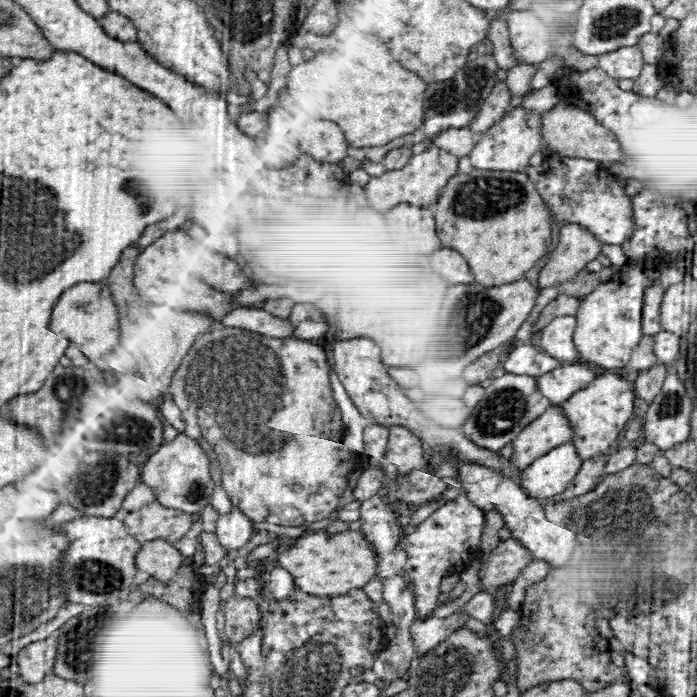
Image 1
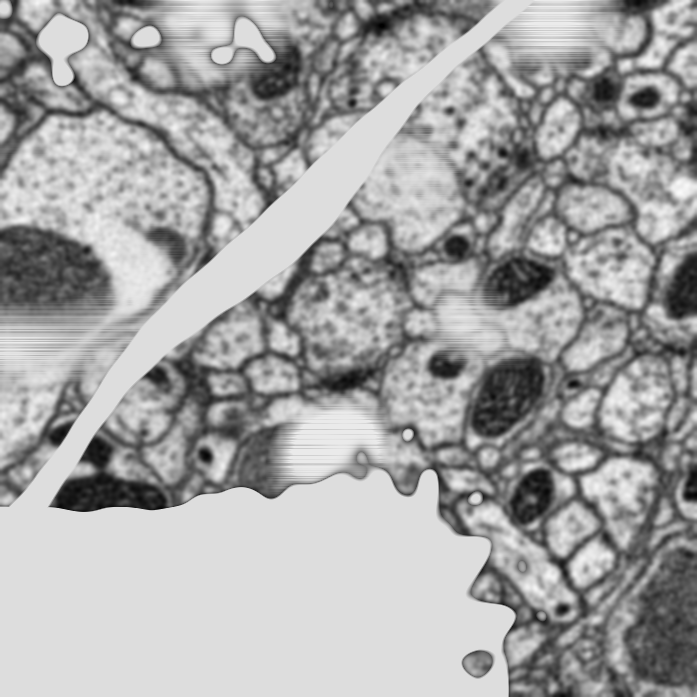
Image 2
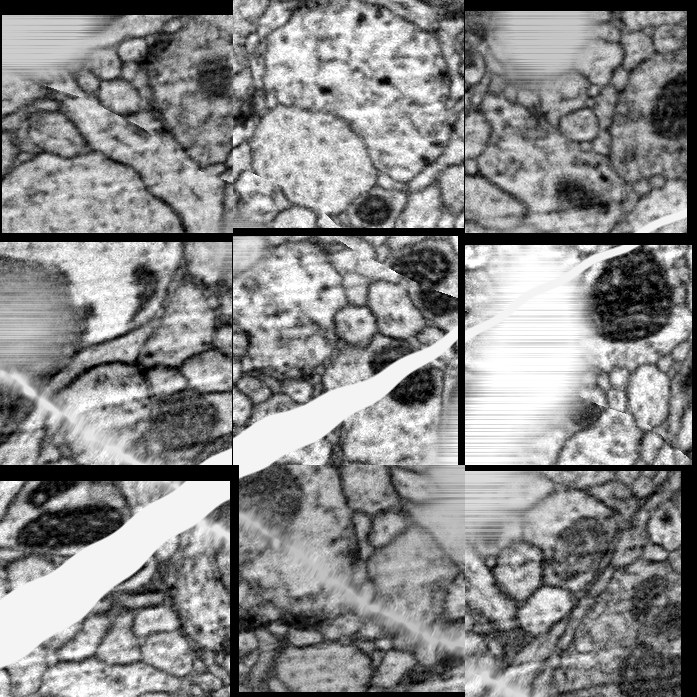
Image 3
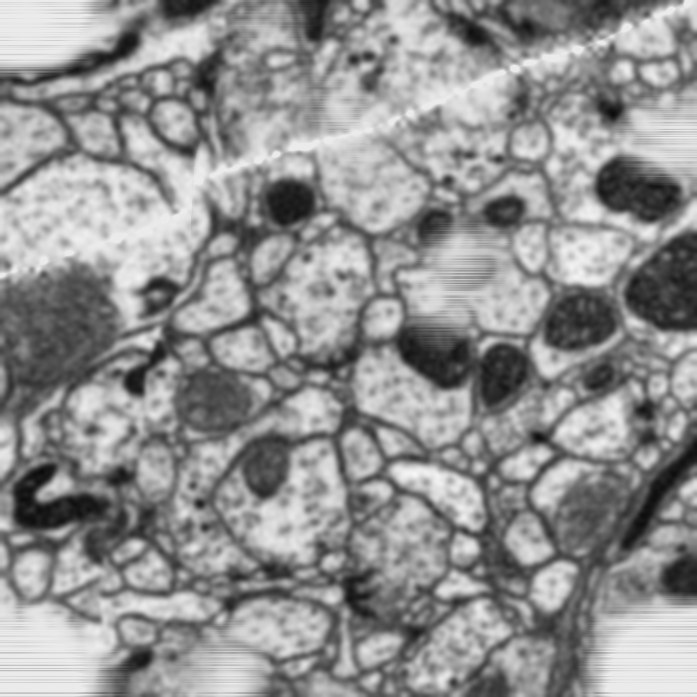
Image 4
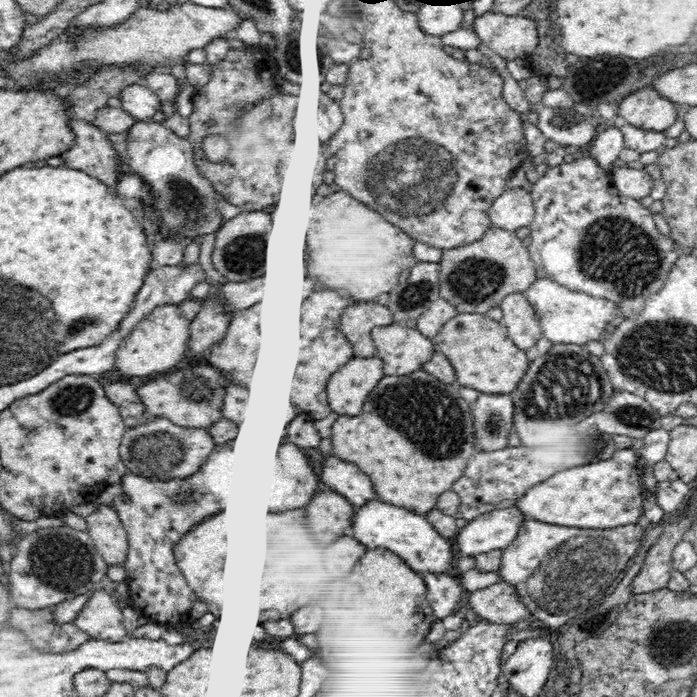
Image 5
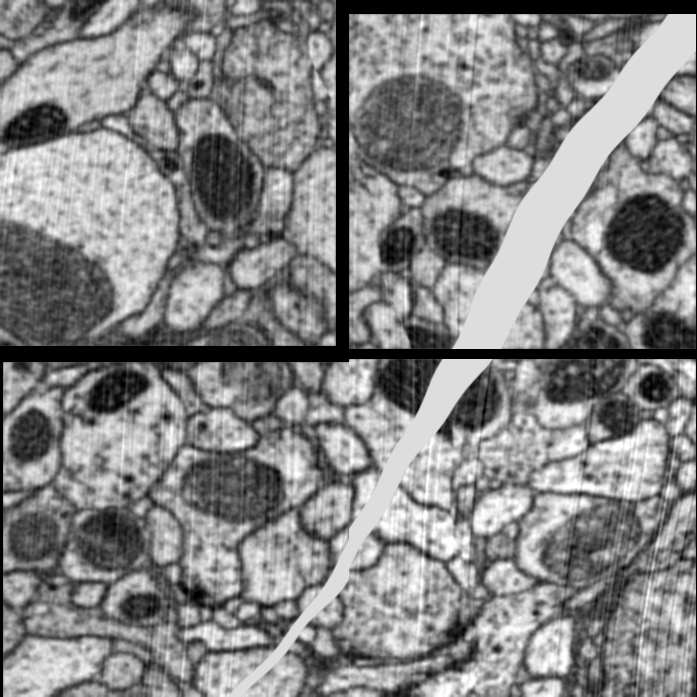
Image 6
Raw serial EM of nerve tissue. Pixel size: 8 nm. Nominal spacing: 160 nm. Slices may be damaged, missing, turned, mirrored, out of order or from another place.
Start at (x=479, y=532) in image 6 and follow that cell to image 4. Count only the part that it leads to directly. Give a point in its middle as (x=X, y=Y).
(x=523, y=466)

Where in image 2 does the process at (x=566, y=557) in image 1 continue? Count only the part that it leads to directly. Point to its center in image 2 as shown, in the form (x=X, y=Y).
(x=543, y=582)

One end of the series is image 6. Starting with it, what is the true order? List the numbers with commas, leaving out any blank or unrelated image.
6, 5, 4, 3, 2, 1

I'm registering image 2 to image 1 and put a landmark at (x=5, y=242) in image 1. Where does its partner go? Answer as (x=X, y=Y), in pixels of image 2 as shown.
(x=39, y=298)

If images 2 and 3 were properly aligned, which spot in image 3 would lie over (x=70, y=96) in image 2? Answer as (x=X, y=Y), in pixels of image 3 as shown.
(x=47, y=135)

